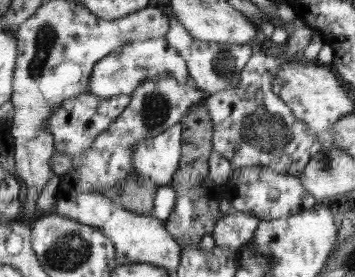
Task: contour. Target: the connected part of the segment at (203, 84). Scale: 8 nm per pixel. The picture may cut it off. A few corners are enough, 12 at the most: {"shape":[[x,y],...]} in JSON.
{"shape":[[170,18],[167,43],[207,95],[235,88],[249,44],[203,42]]}

